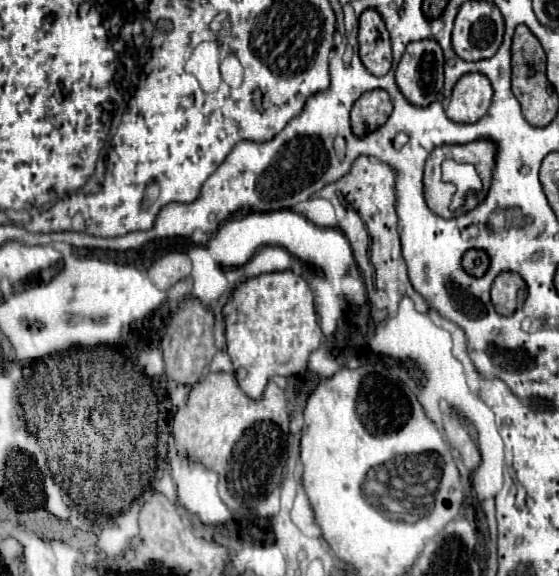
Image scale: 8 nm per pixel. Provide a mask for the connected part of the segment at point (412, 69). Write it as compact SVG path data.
M434 38L410 42L396 68L400 92L416 106L428 106L442 98L444 54Z

